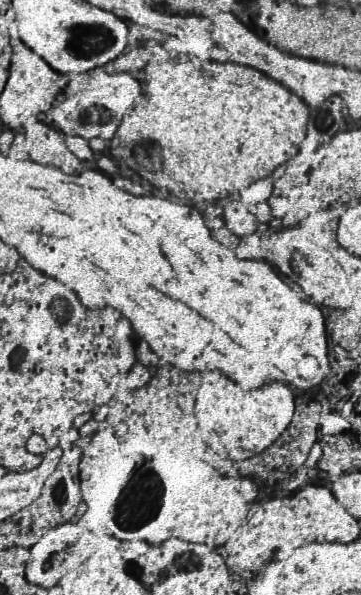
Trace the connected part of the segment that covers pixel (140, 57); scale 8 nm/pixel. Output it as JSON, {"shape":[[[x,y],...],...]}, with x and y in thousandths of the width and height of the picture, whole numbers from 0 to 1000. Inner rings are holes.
{"shape":[[[363,81],[357,87],[335,91],[330,97],[296,104],[280,111],[285,121],[319,124],[319,121],[352,121],[352,124],[380,124],[402,108],[413,104],[413,87],[407,81]]]}

